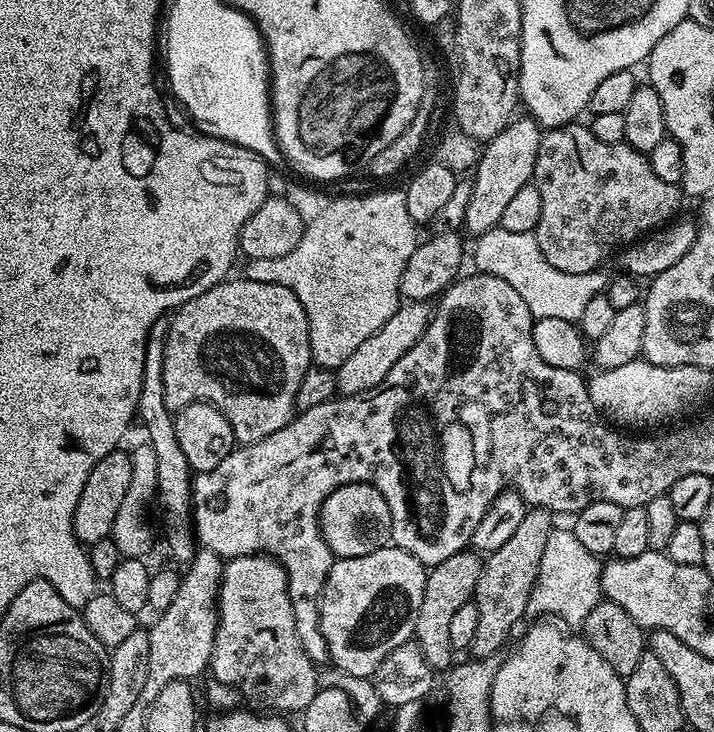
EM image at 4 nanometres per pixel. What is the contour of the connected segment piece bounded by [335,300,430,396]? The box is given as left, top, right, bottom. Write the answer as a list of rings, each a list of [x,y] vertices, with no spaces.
[[[423,300],[401,303],[390,322],[386,322],[382,330],[374,330],[374,334],[370,334],[370,338],[366,338],[366,342],[362,342],[362,346],[358,346],[358,350],[354,350],[354,354],[350,354],[350,358],[346,358],[346,362],[335,369],[337,393],[353,396],[374,390],[374,386],[378,386],[378,382],[382,382],[382,378],[386,378],[386,374],[394,370],[394,362],[398,362],[398,358],[402,358],[402,354],[406,354],[406,350],[410,350],[410,346],[414,346],[418,338],[422,338],[429,315],[429,305]]]

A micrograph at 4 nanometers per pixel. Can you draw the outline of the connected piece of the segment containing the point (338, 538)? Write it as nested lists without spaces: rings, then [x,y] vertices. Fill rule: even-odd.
[[[344,484],[322,502],[320,532],[333,557],[361,556],[389,547],[392,519],[386,498],[372,484]]]

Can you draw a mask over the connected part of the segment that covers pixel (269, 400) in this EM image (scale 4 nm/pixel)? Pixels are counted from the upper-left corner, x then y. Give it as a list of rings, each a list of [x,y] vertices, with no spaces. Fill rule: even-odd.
[[[243,278],[232,279],[221,280],[210,290],[198,294],[198,298],[190,298],[190,302],[186,302],[171,313],[168,320],[168,333],[166,334],[166,354],[162,358],[162,390],[166,394],[166,406],[173,414],[194,402],[212,404],[218,410],[222,410],[222,414],[226,414],[226,422],[230,422],[230,426],[234,430],[237,445],[253,444],[278,430],[282,430],[282,426],[289,424],[292,417],[297,415],[298,386],[302,386],[302,378],[308,373],[308,369],[313,367],[314,361],[310,350],[306,310],[302,306],[302,302],[298,302],[294,290],[290,290],[285,284],[275,284],[274,282],[254,282]]]

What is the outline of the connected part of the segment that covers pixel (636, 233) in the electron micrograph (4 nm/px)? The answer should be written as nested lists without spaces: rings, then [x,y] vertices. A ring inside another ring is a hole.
[[[573,122],[560,128],[547,129],[540,137],[538,162],[534,162],[532,183],[538,194],[542,194],[542,218],[538,218],[536,237],[542,254],[550,266],[566,270],[566,274],[595,272],[608,255],[623,249],[645,233],[661,228],[677,215],[682,192],[677,185],[662,182],[654,174],[647,155],[634,149],[628,143],[611,144],[598,142],[587,123]]]

